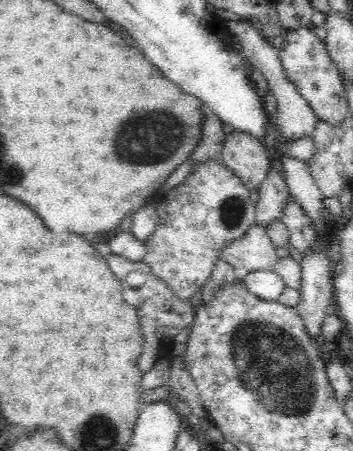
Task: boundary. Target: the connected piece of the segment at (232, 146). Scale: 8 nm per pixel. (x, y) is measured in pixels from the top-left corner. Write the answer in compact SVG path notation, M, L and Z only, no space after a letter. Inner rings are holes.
M248 133L226 135L222 147L222 165L232 169L248 191L258 191L270 173L274 155L260 145L262 141Z

